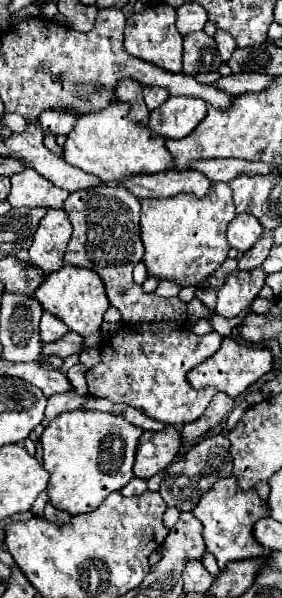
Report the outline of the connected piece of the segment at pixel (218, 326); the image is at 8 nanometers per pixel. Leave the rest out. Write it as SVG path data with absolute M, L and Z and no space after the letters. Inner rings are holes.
M251 307L245 309L240 315L232 319L226 319L220 315L208 316L206 319L211 323L214 331L226 337L231 334L232 329L248 314L249 309L251 309Z

